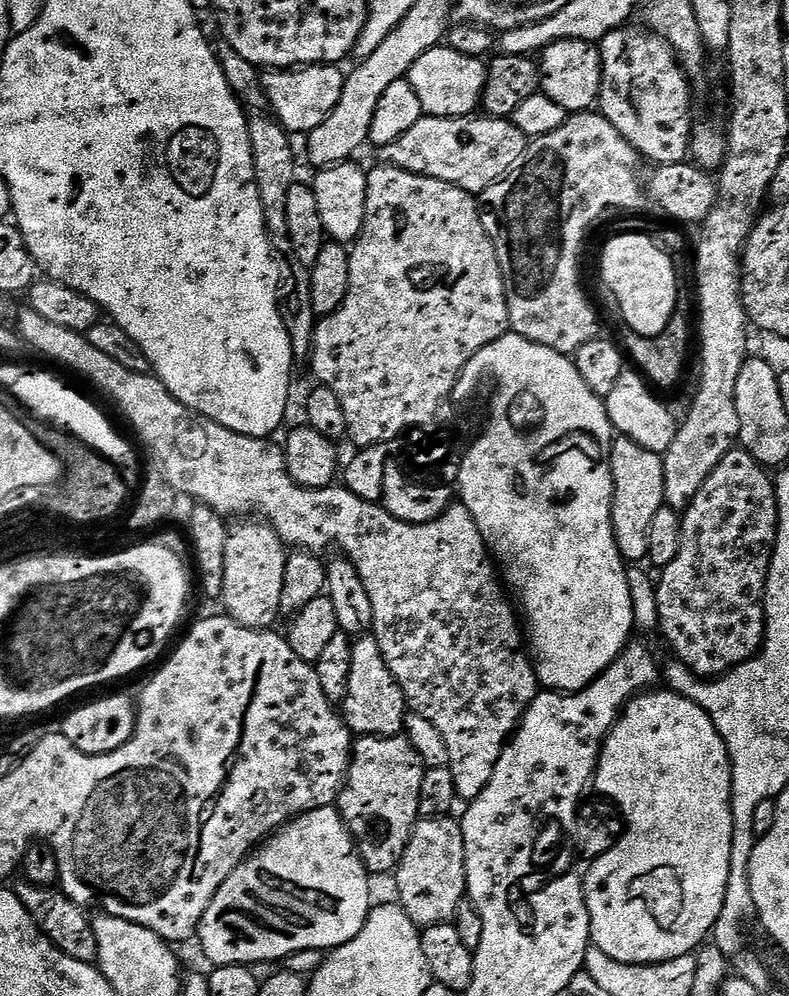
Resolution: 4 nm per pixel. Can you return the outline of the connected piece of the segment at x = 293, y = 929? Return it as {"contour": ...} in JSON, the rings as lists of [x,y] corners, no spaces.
{"contour":[[[339,807],[312,808],[288,821],[267,842],[261,843],[222,882],[218,894],[200,919],[198,941],[209,965],[247,964],[257,966],[267,960],[285,961],[298,950],[331,950],[350,942],[362,930],[374,907],[368,889],[370,873],[348,833]]]}

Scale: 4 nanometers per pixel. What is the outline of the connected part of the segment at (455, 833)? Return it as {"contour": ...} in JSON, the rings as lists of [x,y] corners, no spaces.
{"contour":[[[451,815],[447,816],[429,816],[427,818],[417,819],[416,825],[412,828],[412,837],[410,842],[406,846],[406,850],[402,854],[400,859],[400,864],[396,867],[394,873],[394,879],[396,879],[396,892],[400,897],[398,897],[398,903],[400,907],[406,910],[406,914],[410,917],[413,922],[418,926],[427,926],[429,924],[447,924],[449,922],[455,921],[456,911],[458,906],[466,898],[466,889],[468,887],[468,879],[466,878],[466,862],[464,861],[464,835],[460,829],[460,820],[454,818]]]}

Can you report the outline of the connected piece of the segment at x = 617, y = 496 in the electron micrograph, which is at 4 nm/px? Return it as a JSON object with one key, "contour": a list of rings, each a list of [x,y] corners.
{"contour":[[[617,435],[612,441],[610,466],[614,482],[614,494],[612,495],[614,538],[618,542],[620,555],[625,561],[640,562],[648,555],[650,522],[654,522],[654,514],[658,514],[658,510],[665,507],[664,457],[661,453],[651,452],[638,446],[638,442]]]}

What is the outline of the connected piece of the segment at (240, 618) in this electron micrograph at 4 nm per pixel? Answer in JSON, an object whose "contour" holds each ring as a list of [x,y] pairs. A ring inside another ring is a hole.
{"contour":[[[240,518],[228,524],[223,611],[247,628],[268,630],[282,616],[282,578],[286,578],[288,552],[271,524],[260,518]]]}

